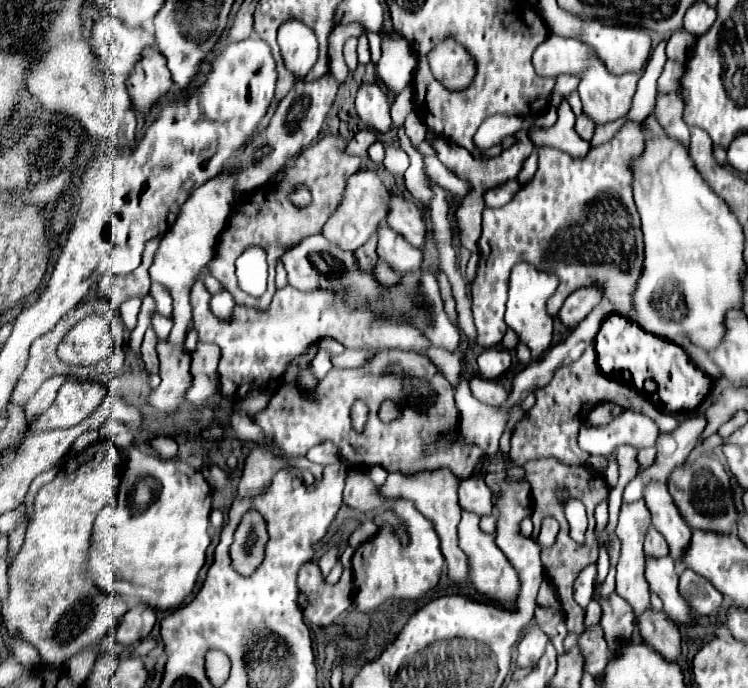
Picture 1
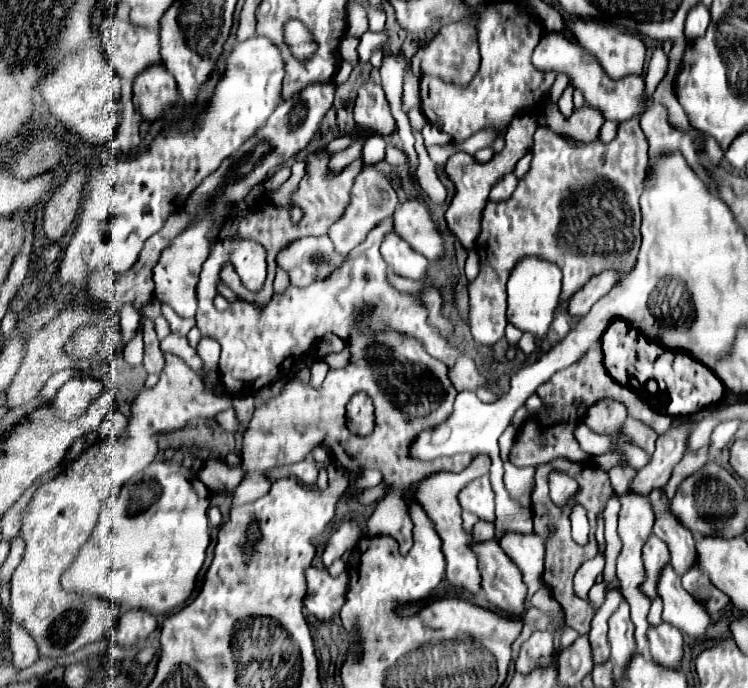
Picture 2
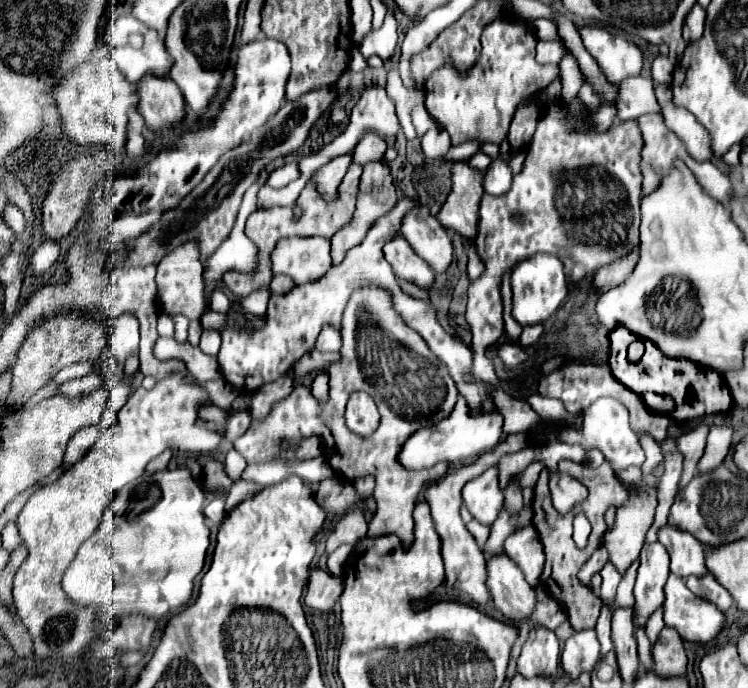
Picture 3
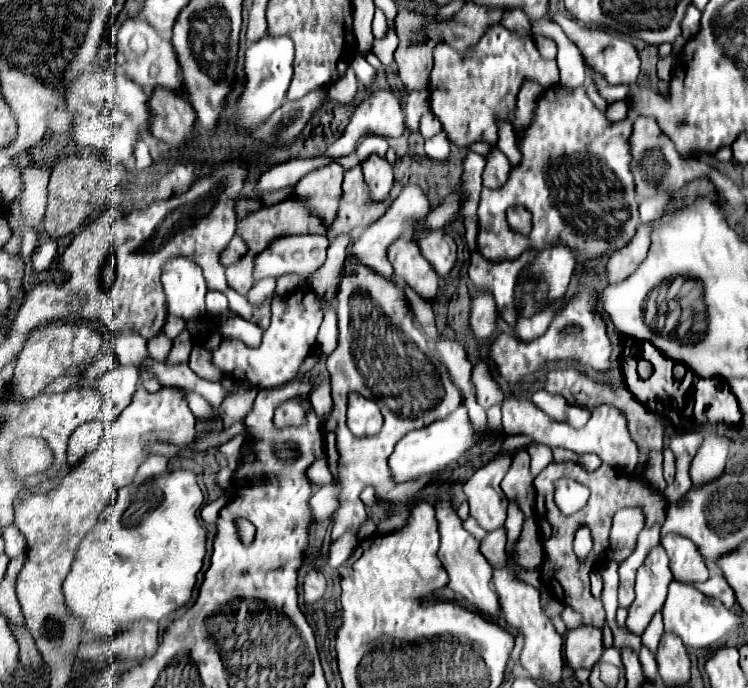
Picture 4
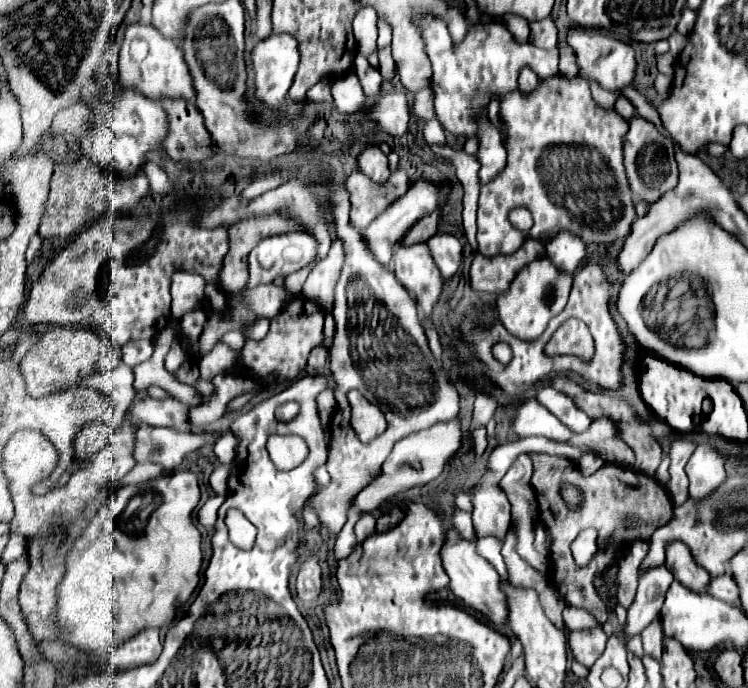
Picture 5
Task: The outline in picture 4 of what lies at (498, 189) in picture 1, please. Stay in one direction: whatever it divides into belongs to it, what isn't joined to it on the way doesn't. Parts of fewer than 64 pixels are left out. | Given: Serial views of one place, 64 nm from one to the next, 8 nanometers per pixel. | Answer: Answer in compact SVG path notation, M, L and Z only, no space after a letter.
M492 144L490 152L486 154L486 166L484 166L484 172L482 172L484 186L500 188L506 182L508 172L510 172L510 162L508 162L506 154L502 154L496 144Z

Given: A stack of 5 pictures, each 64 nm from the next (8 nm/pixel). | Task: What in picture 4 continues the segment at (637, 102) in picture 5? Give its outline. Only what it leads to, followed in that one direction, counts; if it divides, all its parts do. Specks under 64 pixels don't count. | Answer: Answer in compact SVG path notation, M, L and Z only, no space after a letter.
M590 69L593 80L597 84L599 94L608 101L609 104L618 100L626 100L630 93L630 87L628 85L609 85L600 74L596 74Z

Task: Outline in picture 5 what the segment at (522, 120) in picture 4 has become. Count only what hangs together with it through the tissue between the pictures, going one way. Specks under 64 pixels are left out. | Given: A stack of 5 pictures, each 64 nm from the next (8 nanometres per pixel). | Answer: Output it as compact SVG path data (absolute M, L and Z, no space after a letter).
M522 68L518 76L518 86L522 92L532 92L538 86L538 76L532 72L532 68Z

